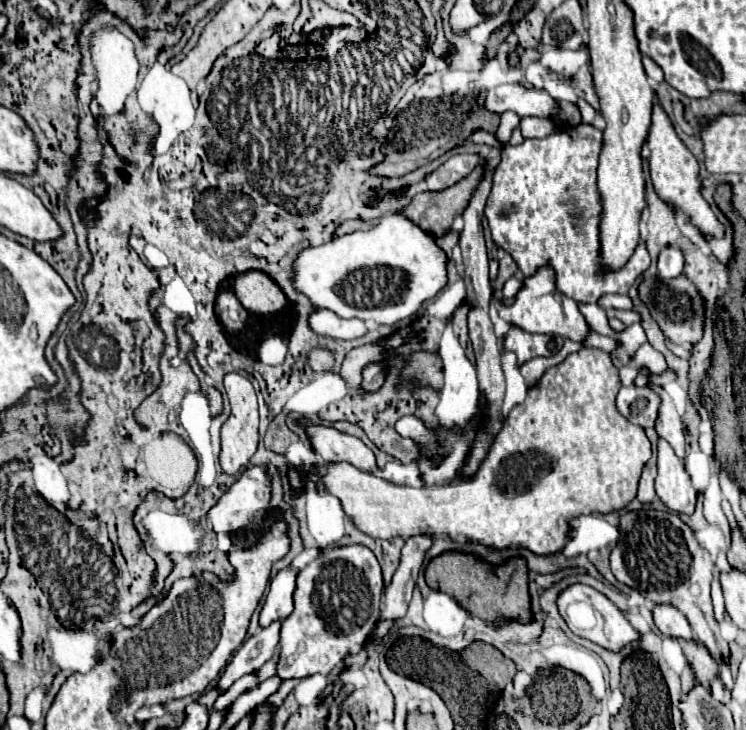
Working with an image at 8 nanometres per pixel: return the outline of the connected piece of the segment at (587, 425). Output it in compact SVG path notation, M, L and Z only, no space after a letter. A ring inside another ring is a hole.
M580 348L562 364L548 368L528 390L526 400L512 408L474 478L454 480L446 488L436 490L406 488L344 462L316 466L316 476L322 486L340 500L344 514L354 526L372 538L408 538L414 534L448 534L454 538L456 534L462 534L468 540L498 550L524 546L534 554L554 554L566 544L564 536L568 532L568 518L590 512L606 514L626 506L636 496L640 472L652 456L644 430L616 412L614 398L618 390L620 378L610 354L598 348Z

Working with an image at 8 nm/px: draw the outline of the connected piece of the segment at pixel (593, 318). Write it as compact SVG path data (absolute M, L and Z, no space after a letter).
M580 304L580 310L594 332L612 338L612 328L606 322L606 312L598 304Z

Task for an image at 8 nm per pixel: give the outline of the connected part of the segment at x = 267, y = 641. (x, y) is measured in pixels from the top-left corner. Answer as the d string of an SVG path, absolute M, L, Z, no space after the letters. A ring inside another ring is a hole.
M272 622L268 628L260 628L252 638L248 638L232 656L228 666L224 668L216 690L226 690L244 674L258 670L264 662L268 662L278 646L280 622Z

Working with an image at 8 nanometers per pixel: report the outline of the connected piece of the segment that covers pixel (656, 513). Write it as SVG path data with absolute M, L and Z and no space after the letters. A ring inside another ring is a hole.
M642 508L642 510L634 510L634 512L620 512L618 532L620 532L620 540L610 554L610 568L612 568L612 574L616 576L616 580L630 586L630 588L636 588L652 604L672 604L672 606L676 606L688 618L692 632L706 644L706 648L716 658L730 656L728 644L720 636L720 628L718 628L718 624L714 620L714 612L712 612L710 582L712 582L712 574L714 574L714 562L712 562L710 554L696 540L692 528L674 512Z

